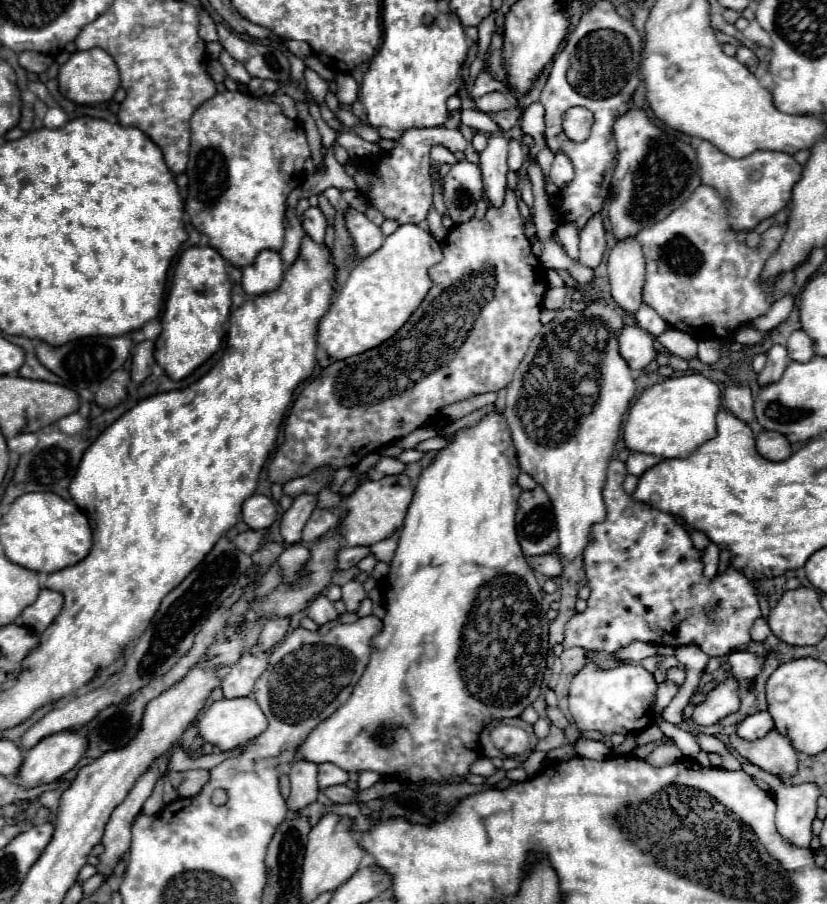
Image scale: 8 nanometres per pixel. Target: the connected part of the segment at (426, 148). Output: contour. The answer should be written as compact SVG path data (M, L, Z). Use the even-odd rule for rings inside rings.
M443 126L435 128L411 128L401 136L397 146L381 156L371 172L363 168L357 172L355 182L361 190L369 192L371 204L383 212L385 218L393 218L399 224L417 224L427 218L429 208L433 206L433 192L431 192L431 160L429 160L431 146L442 145L451 152L464 152L467 140L459 130L449 130Z

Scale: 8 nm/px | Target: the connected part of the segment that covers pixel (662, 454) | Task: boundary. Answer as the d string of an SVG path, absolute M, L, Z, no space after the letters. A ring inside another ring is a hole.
M703 374L667 378L643 390L629 408L623 440L631 452L657 458L685 458L705 440L715 438L715 414L721 408L721 386Z

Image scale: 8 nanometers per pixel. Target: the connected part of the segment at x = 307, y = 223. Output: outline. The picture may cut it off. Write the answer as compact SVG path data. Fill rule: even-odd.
M307 208L303 212L303 228L305 232L315 240L315 242L321 242L323 236L325 236L325 228L327 228L327 220L323 216L323 212L319 208Z

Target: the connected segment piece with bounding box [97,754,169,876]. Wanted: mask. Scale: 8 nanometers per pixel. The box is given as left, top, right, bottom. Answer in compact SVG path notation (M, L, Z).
M163 754L159 756L149 768L147 772L143 772L135 786L129 790L127 798L113 810L111 820L105 826L105 834L103 834L103 846L105 852L99 856L99 872L111 876L111 870L115 868L117 860L123 858L123 854L129 850L131 844L131 824L135 822L135 818L141 814L145 800L151 796L155 782L165 774L169 764L169 756Z

